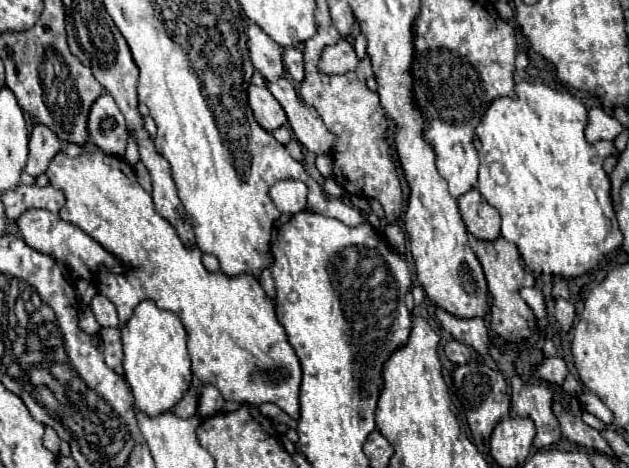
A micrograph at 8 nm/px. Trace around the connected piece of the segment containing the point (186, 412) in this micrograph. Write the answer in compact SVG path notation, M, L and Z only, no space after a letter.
M193 377L193 387L189 389L189 393L181 399L181 403L177 403L173 407L173 413L181 419L187 419L187 417L193 417L197 413L197 389L199 389L201 381L197 377Z

